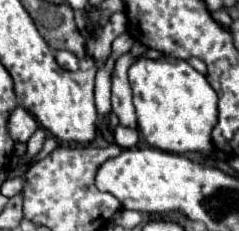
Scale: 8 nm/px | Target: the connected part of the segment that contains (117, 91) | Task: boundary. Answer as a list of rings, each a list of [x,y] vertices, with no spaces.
[[[134,44],[128,54],[122,54],[112,70],[112,112],[118,116],[120,124],[126,128],[136,128],[136,108],[132,104],[132,88],[128,84],[128,68],[134,58],[144,54],[148,48]]]

